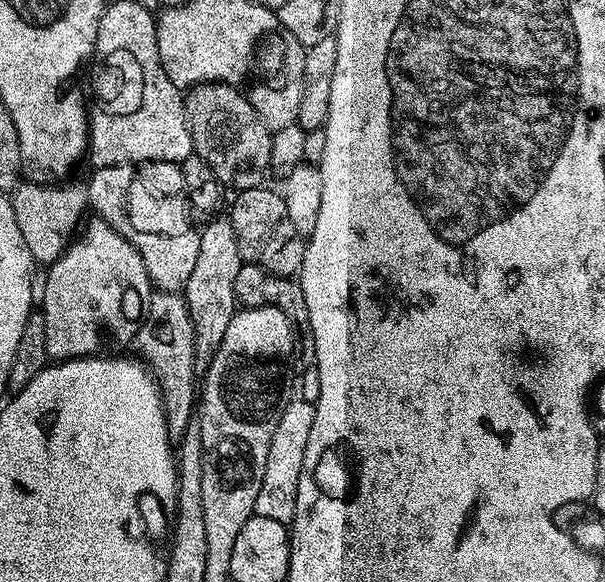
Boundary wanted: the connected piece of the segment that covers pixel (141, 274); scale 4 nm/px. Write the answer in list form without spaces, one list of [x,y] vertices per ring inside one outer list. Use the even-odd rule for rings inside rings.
[[[94,219],[82,226],[81,232],[45,273],[45,299],[41,312],[45,319],[45,347],[48,358],[55,361],[72,361],[75,357],[90,357],[98,354],[99,328],[108,329],[121,344],[130,346],[139,330],[139,322],[127,317],[124,312],[124,294],[135,292],[144,299],[153,292],[152,281],[137,247],[119,233],[110,220]]]

